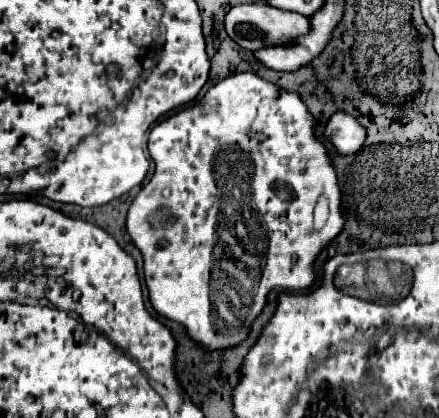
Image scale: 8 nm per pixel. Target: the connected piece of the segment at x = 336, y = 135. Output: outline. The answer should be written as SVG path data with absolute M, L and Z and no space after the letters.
M337 112L329 118L325 134L339 154L353 154L363 146L367 138L367 130L359 126L359 122L351 114L345 112Z

